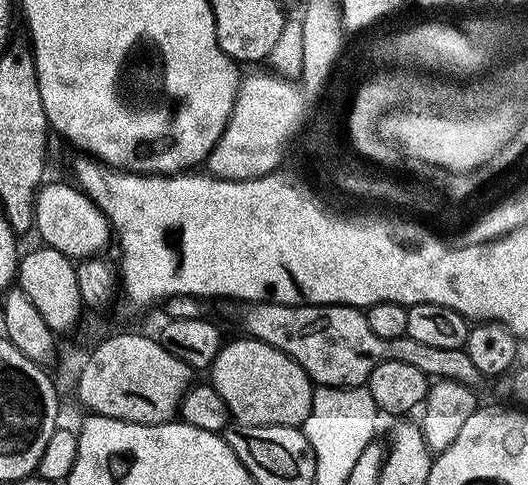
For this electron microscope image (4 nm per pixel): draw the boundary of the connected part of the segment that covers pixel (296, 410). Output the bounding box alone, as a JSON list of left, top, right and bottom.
[210,337,314,428]

